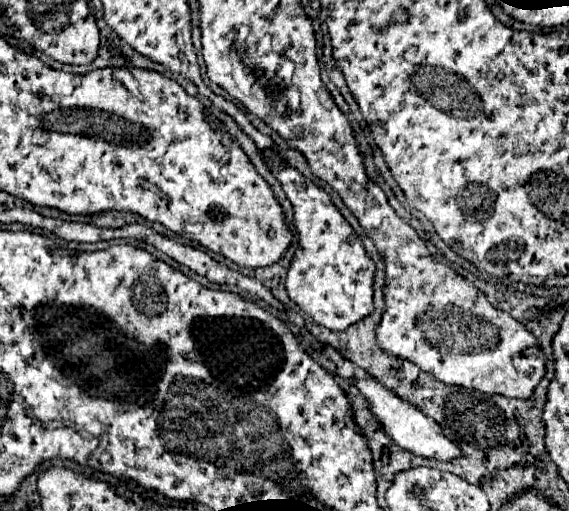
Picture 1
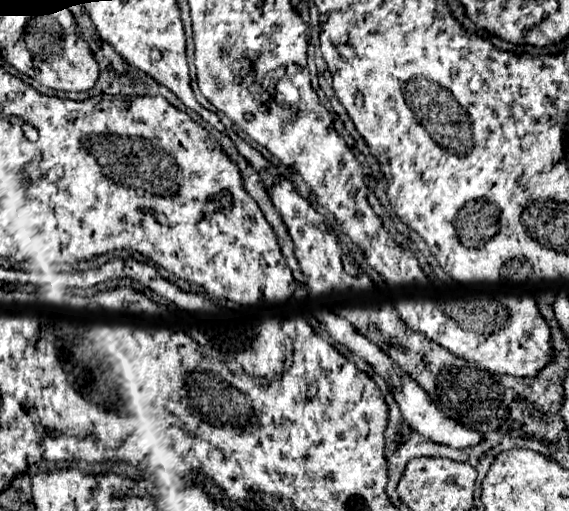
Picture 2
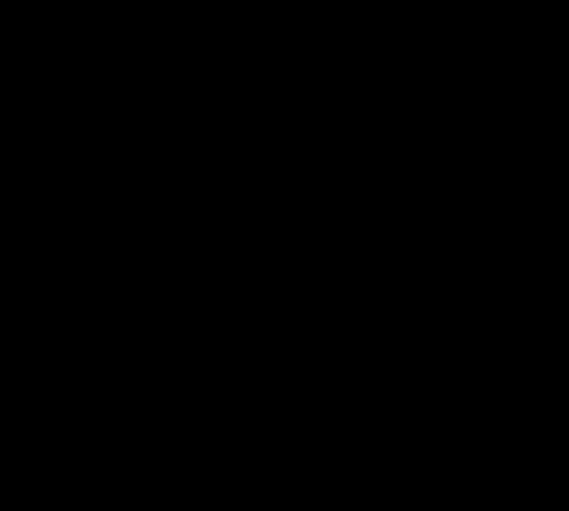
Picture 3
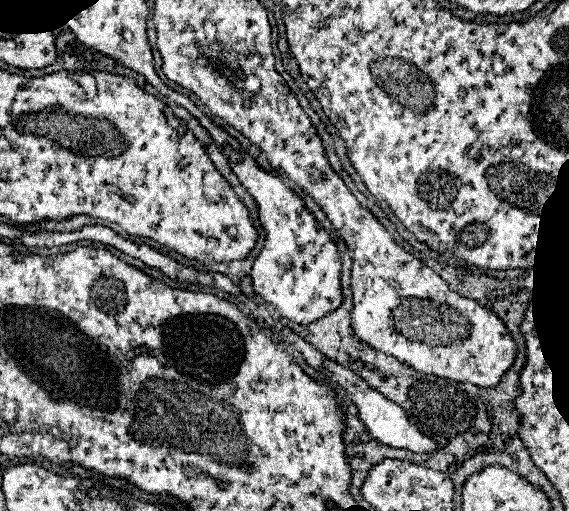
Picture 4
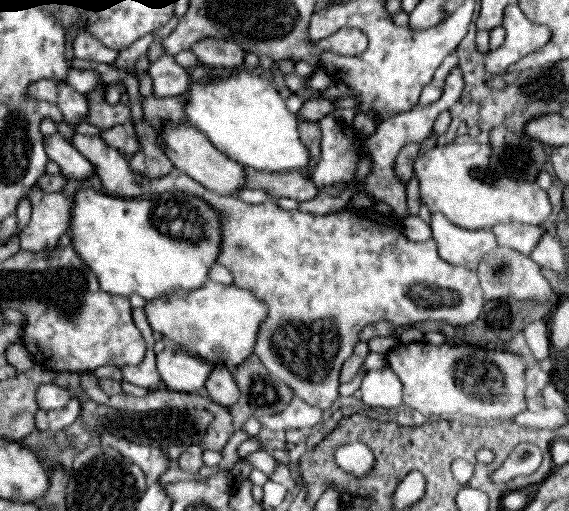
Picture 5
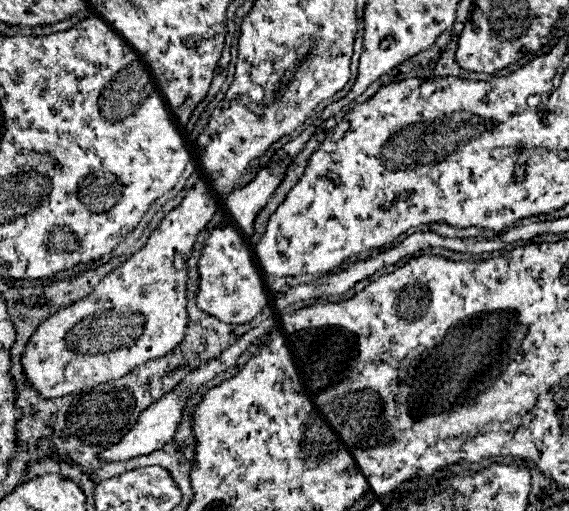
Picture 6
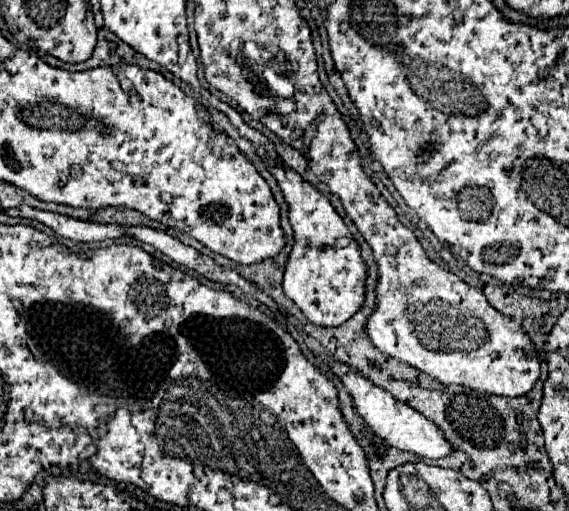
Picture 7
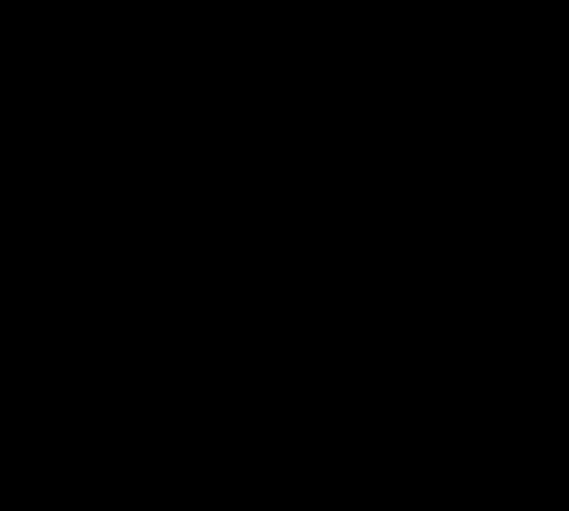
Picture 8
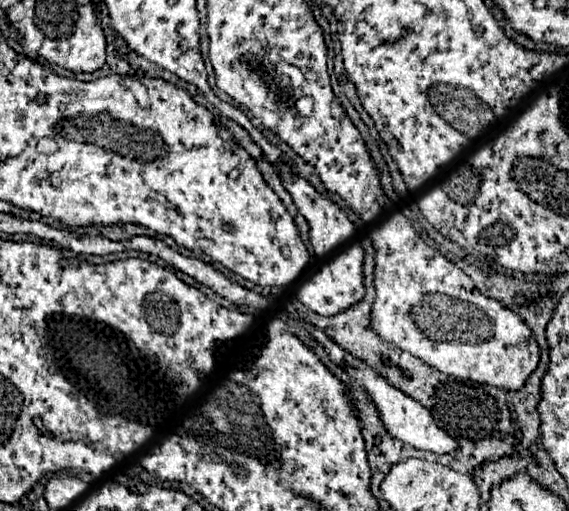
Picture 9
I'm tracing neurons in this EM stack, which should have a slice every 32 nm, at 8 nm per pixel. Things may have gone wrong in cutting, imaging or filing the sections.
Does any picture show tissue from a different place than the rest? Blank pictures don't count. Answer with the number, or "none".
5

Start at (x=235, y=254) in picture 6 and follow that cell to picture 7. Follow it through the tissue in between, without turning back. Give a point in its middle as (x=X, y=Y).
(x=325, y=275)

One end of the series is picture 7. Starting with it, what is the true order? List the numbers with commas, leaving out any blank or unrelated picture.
7, 1, 9, 4, 6, 2

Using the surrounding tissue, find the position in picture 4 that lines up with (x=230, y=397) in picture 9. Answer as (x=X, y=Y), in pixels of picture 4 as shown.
(x=214, y=413)

